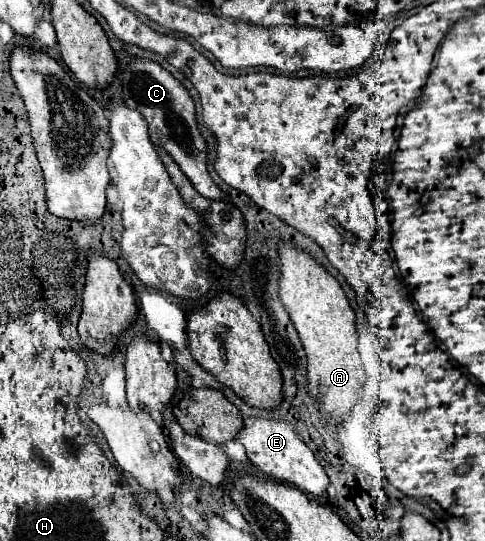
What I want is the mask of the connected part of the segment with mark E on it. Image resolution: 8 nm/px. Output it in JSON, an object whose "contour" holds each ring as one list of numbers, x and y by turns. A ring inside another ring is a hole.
{"contour":[[251,418,249,424,245,424,241,428,241,432,237,434,237,440,245,446,247,458,267,476,287,482,291,486,297,486,299,490,303,490,311,496,325,494,329,478,327,478,323,466,317,462,315,454,299,438,297,430,291,422,269,420,269,418]]}

